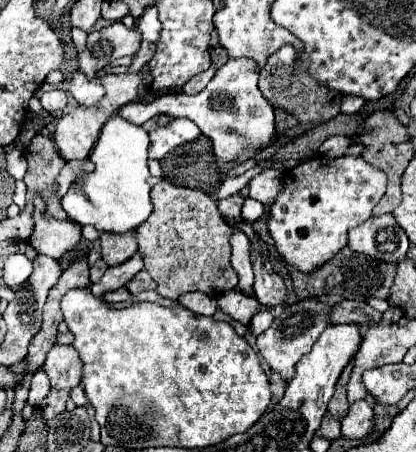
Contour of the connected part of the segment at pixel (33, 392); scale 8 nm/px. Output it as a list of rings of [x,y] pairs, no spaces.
[[[36,371],[34,377],[32,377],[32,383],[30,383],[30,393],[28,393],[28,401],[26,403],[32,405],[32,407],[38,407],[48,393],[50,393],[48,377],[42,371]]]

